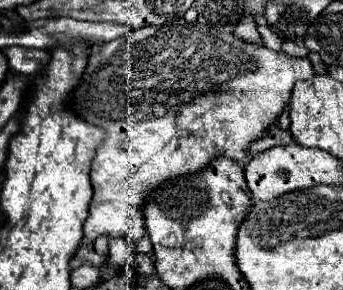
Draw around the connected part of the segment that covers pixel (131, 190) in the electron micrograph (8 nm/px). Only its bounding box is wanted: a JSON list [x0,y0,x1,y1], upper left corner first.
[70,20,314,246]

